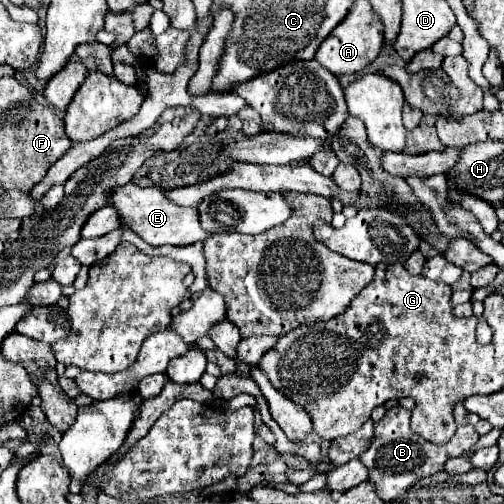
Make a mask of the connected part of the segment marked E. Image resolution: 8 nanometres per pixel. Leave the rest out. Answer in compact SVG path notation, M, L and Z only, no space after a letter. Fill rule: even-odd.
M128 183L126 187L118 189L110 205L118 207L118 213L122 213L122 223L126 223L134 233L138 233L146 243L160 247L160 245L192 245L198 241L206 241L212 233L202 229L198 207L180 207L174 201L168 199L166 191L162 187L138 187L134 183Z

